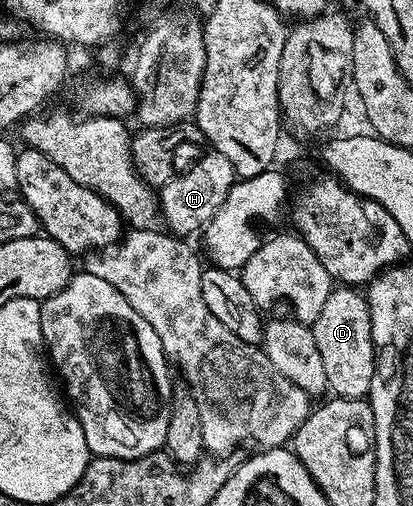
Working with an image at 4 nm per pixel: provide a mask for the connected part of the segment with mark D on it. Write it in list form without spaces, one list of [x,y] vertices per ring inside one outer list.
[[[333,287],[330,298],[322,305],[322,314],[311,324],[318,354],[322,354],[322,366],[326,369],[329,389],[335,390],[344,376],[352,380],[356,388],[344,388],[338,392],[342,400],[363,400],[371,393],[374,374],[378,371],[378,349],[372,341],[372,319],[368,314],[368,302],[355,287]]]

